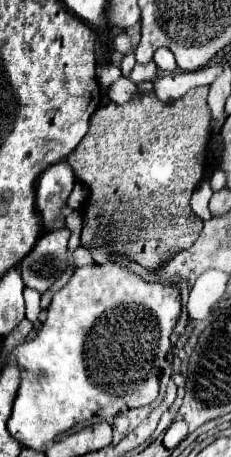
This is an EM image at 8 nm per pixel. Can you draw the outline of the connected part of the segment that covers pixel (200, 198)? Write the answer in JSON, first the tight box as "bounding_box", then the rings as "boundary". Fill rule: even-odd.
{"bounding_box":[190,186,214,220],"boundary":[[[198,186],[198,188],[194,190],[194,194],[192,194],[190,206],[192,206],[194,214],[196,214],[198,218],[202,218],[202,220],[212,218],[210,210],[208,210],[208,202],[210,202],[210,196],[212,196],[212,194],[214,194],[214,192],[212,192],[210,186]]]}

